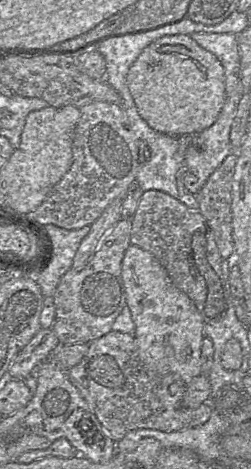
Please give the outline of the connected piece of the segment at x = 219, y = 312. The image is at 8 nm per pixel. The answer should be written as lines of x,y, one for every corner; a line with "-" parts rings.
149,190
143,192
131,221
131,245
147,250
157,258
175,286
193,301
204,322
216,324
222,320
226,309
229,309
228,279
223,276
221,270
223,258
204,216
199,211
191,211
179,199
165,192

